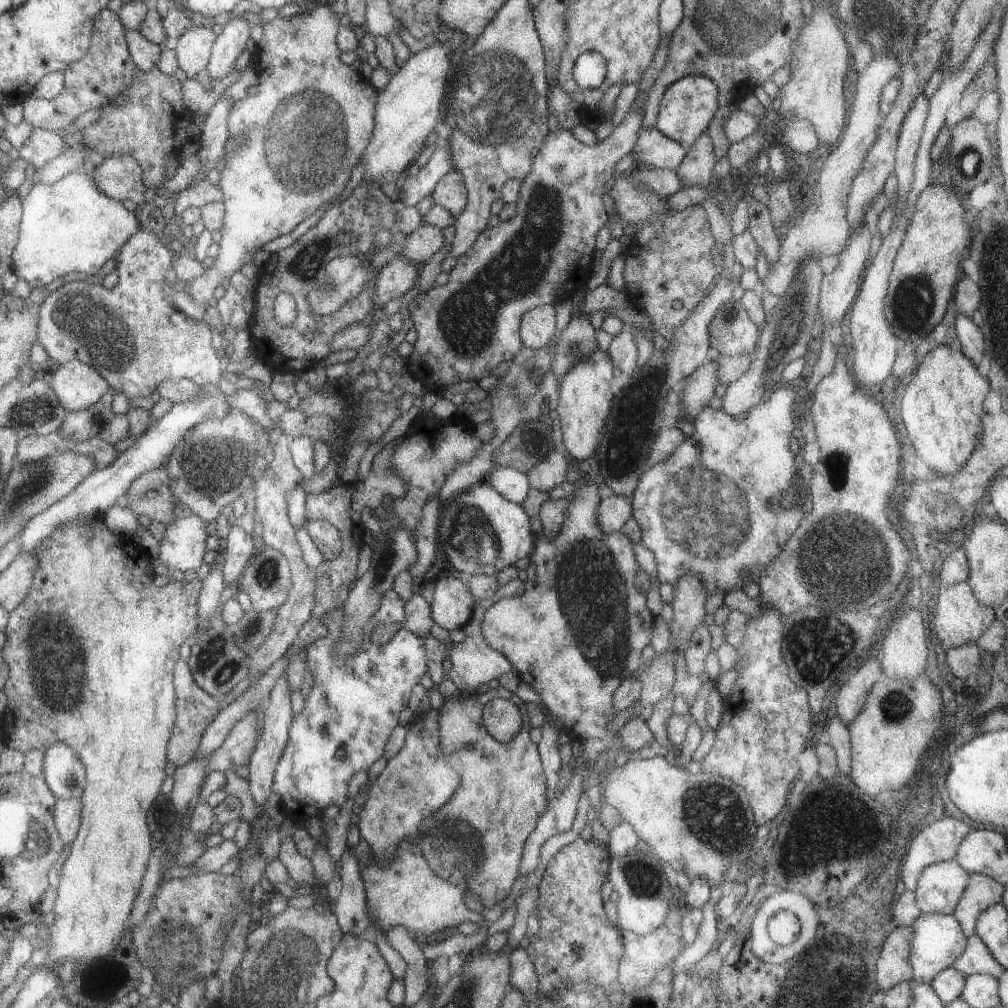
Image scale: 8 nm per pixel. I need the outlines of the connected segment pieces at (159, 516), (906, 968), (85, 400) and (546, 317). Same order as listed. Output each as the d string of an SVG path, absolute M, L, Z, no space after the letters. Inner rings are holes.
M157 468L141 474L131 482L123 502L135 516L147 516L169 526L175 520L175 502L169 486L169 470Z
M897 926L883 942L879 950L879 958L875 962L875 982L879 986L879 996L901 982L913 980L913 970L909 964L911 954L911 926Z
M79 360L57 366L47 376L47 384L55 392L57 402L67 414L89 408L91 404L101 400L111 388L101 378L101 374L97 374L95 368Z
M537 306L527 310L521 316L519 338L523 348L541 350L549 344L555 334L555 308L553 306Z

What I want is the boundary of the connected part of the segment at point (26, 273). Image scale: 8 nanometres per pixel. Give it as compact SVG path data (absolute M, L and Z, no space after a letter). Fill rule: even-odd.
M83 170L67 174L51 186L35 184L23 198L19 198L19 202L23 206L23 216L19 222L19 236L11 252L11 270L31 288L47 286L69 272L83 274L85 278L95 276L109 258L115 260L121 246L125 246L141 226L133 212L127 212L119 200L105 196Z

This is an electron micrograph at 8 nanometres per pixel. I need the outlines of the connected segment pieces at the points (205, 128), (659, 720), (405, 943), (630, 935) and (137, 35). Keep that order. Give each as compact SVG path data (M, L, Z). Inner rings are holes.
M227 96L217 98L217 102L211 106L211 110L205 116L203 126L199 128L201 148L197 156L201 160L203 172L197 176L197 180L203 180L205 174L215 168L215 162L225 154L225 142L229 140L227 116L233 110L233 104L235 104L233 98L227 98Z
M669 692L661 702L657 702L655 708L653 708L651 718L645 720L645 724L647 724L647 728L651 730L653 740L655 740L657 744L661 744L661 746L667 748L667 754L665 754L667 762L677 768L677 766L679 766L679 762L677 762L677 748L675 748L675 746L669 742L669 738L667 738L667 720L671 718L671 706L673 706L675 696L677 696L677 692Z
M395 926L385 932L387 942L395 952L401 954L401 958L407 964L405 976L401 978L405 984L405 998L409 1002L417 1002L427 988L427 960L421 952L421 946L415 942L415 936L411 936L403 926Z
M665 926L655 928L647 936L637 936L635 932L621 932L621 936L623 936L623 954L617 966L617 980L619 980L619 988L623 990L623 994L631 994L635 990L649 986L655 974L663 970L665 966L669 966L677 958L677 954L681 954L683 950L681 938L671 934Z
M125 30L125 40L129 48L129 62L139 72L149 72L157 66L163 46L149 42L139 30Z

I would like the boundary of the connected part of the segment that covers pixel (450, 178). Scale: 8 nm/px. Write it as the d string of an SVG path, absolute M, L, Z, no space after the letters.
M457 170L447 172L443 178L439 178L435 188L431 190L431 196L435 200L435 206L443 206L457 218L467 204L467 188L463 176Z

